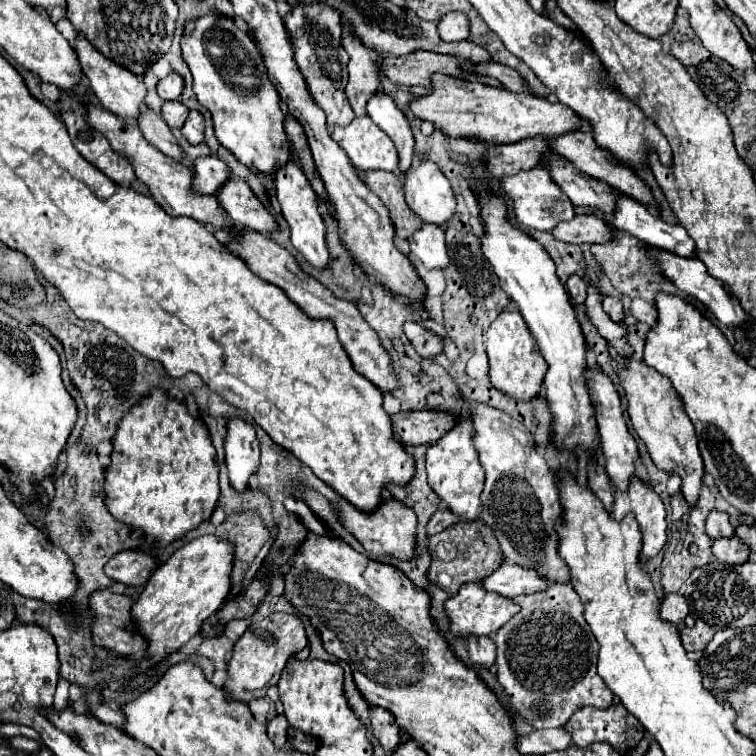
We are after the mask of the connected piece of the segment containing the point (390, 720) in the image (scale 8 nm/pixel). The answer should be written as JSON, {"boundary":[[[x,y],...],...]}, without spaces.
{"boundary":[[[372,707],[370,709],[370,719],[372,719],[374,737],[380,741],[380,745],[384,749],[394,751],[400,745],[400,727],[398,727],[394,715],[388,709]]]}

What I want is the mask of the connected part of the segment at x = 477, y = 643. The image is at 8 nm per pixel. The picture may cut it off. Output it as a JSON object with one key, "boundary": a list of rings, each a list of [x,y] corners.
{"boundary":[[[468,637],[468,653],[474,665],[490,667],[496,657],[496,645],[490,637]]]}

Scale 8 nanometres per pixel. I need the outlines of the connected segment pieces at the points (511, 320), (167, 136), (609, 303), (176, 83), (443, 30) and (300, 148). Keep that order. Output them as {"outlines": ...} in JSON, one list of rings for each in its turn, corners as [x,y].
{"outlines":[[[[502,311],[486,331],[486,355],[490,363],[490,381],[496,389],[504,391],[512,399],[530,401],[540,393],[540,385],[546,375],[546,361],[540,357],[536,349],[536,341],[532,341],[532,333],[528,333],[528,325],[518,311]]],[[[152,109],[142,111],[142,115],[136,119],[142,135],[146,137],[146,141],[150,141],[154,147],[158,147],[162,153],[166,153],[168,157],[176,159],[176,161],[184,161],[184,153],[180,149],[180,145],[176,143],[170,127],[162,121],[162,117],[158,113],[154,113]]],[[[604,297],[604,311],[616,323],[620,323],[624,319],[624,307],[622,307],[622,301],[618,297]]],[[[170,73],[168,77],[164,77],[164,79],[158,81],[156,93],[158,93],[160,99],[164,99],[164,101],[176,101],[176,99],[180,97],[182,89],[184,89],[182,77],[180,77],[178,73]]],[[[448,13],[438,23],[438,33],[444,41],[464,41],[470,35],[466,13]]],[[[286,117],[284,129],[286,129],[288,143],[290,143],[290,147],[294,149],[294,155],[298,157],[298,161],[300,161],[300,165],[302,165],[302,169],[304,169],[304,173],[306,173],[306,177],[308,177],[308,181],[310,181],[310,185],[314,187],[314,191],[318,193],[318,197],[320,197],[320,199],[328,201],[328,193],[326,193],[324,183],[322,183],[322,179],[320,179],[320,175],[318,175],[318,171],[316,171],[316,167],[314,167],[314,161],[312,161],[312,153],[310,153],[308,141],[306,141],[304,127],[302,127],[302,125],[298,125],[298,121],[296,121],[296,119]]]]}

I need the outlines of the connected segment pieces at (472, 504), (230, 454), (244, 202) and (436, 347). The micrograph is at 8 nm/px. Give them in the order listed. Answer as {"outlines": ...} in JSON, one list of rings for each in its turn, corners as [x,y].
{"outlines":[[[[462,419],[450,433],[430,445],[426,453],[426,471],[428,485],[452,513],[464,519],[476,519],[482,513],[480,493],[484,489],[484,469],[476,457],[476,449],[472,449],[472,421]]],[[[232,417],[226,421],[226,465],[230,473],[230,483],[234,489],[244,491],[248,487],[250,475],[258,469],[260,447],[256,439],[254,425],[242,417]]],[[[230,179],[218,193],[220,205],[226,209],[228,217],[236,223],[246,227],[248,231],[270,235],[278,229],[272,213],[258,201],[252,189],[242,179]]],[[[412,319],[404,323],[404,333],[422,357],[436,357],[444,349],[444,341],[446,341],[444,335],[436,335]]]]}

